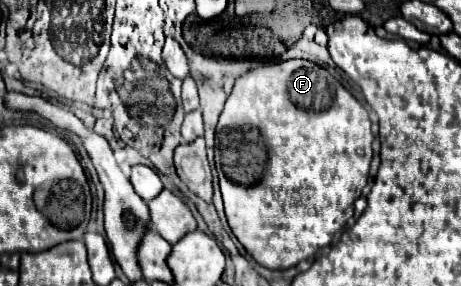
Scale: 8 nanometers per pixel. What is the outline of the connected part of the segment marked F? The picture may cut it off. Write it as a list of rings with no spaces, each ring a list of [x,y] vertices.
[[[290,59],[282,63],[264,65],[258,69],[252,69],[244,73],[240,79],[236,79],[236,85],[232,89],[232,95],[228,97],[228,103],[220,115],[220,123],[216,127],[216,169],[220,177],[220,189],[226,209],[226,219],[236,235],[236,239],[244,245],[244,249],[266,269],[290,269],[296,267],[304,259],[312,259],[316,249],[328,247],[332,239],[346,227],[348,219],[354,215],[354,201],[362,195],[362,189],[368,181],[368,169],[372,161],[372,131],[370,131],[370,117],[362,103],[358,103],[328,71],[324,71],[320,65],[304,59]]]

